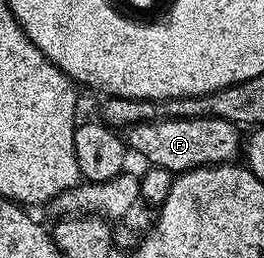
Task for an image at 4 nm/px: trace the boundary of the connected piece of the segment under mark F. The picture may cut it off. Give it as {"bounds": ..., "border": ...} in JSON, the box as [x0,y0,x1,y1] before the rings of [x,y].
{"bounds":[123,117,243,173],"border":[[[199,117],[198,119],[164,119],[154,123],[140,123],[128,128],[123,138],[128,150],[137,155],[142,155],[144,161],[151,167],[162,167],[174,173],[193,171],[197,167],[211,167],[222,163],[233,163],[238,158],[243,147],[243,135],[240,135],[238,124],[220,119],[219,117]]]}

